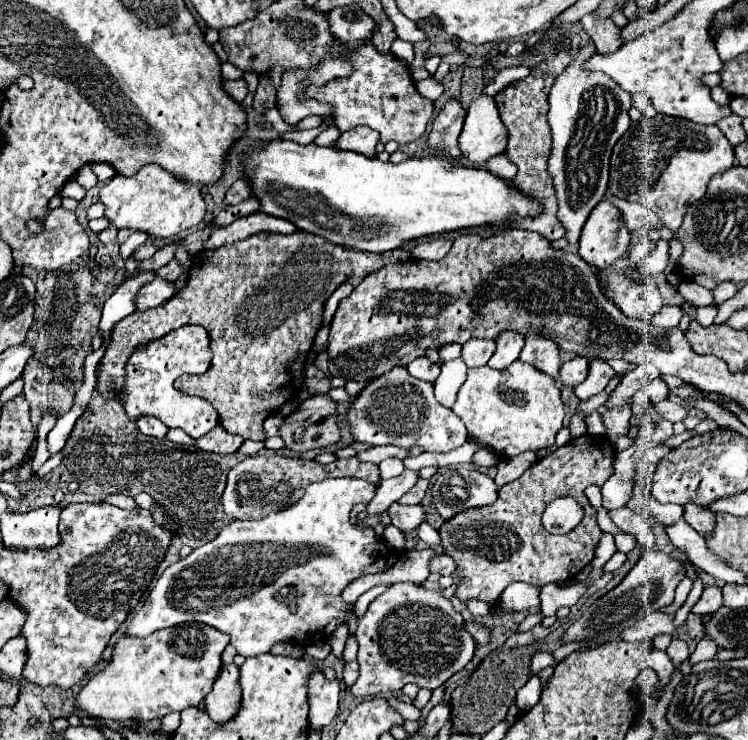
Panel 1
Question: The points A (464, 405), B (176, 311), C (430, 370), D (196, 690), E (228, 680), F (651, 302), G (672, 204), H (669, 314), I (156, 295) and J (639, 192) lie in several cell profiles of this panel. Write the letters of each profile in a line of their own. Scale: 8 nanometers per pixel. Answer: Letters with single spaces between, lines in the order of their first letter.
A
B
C
D
E
F
G J
H
I

